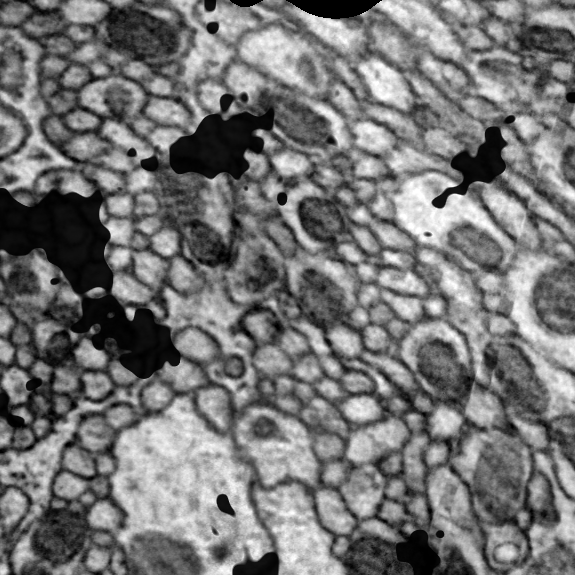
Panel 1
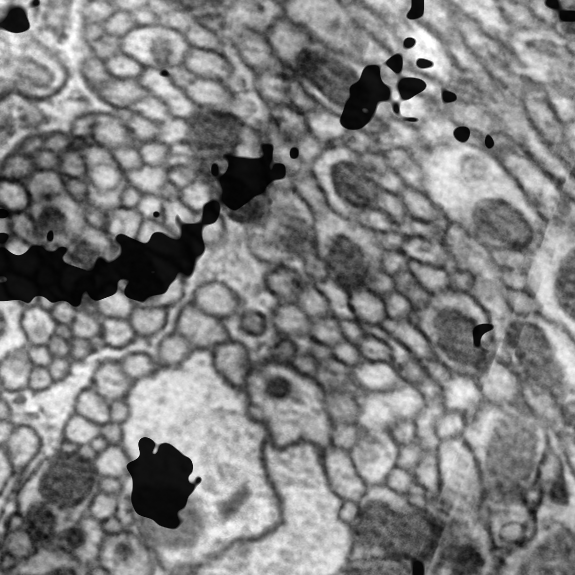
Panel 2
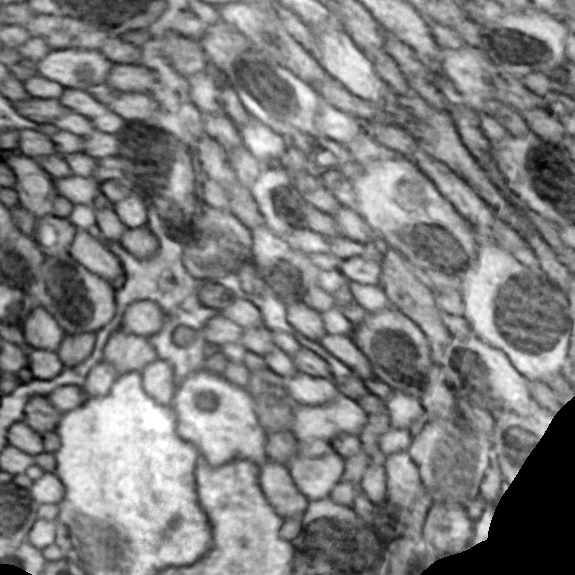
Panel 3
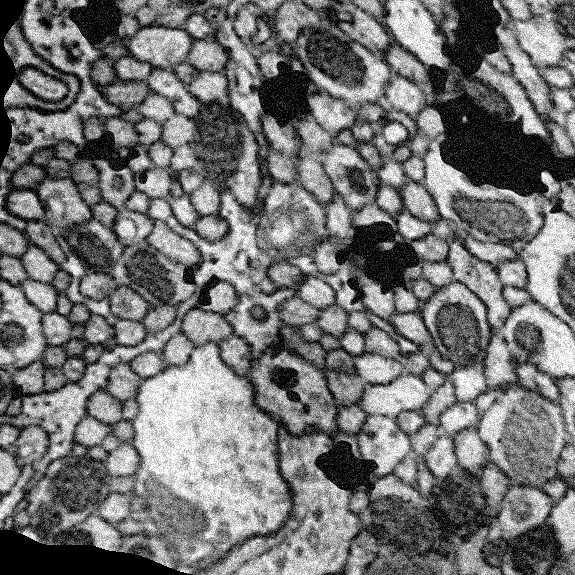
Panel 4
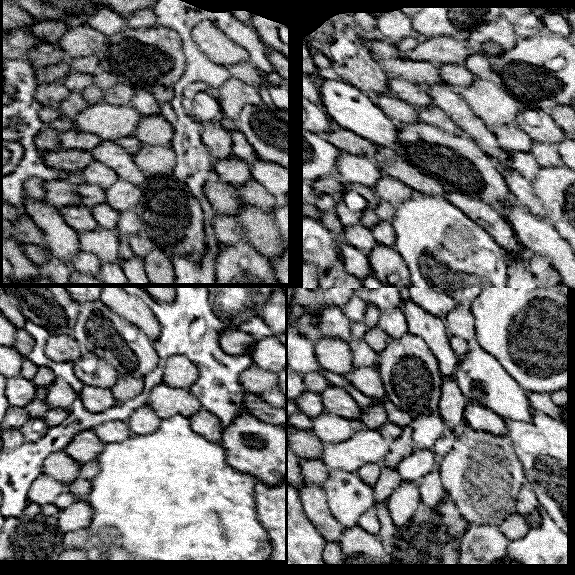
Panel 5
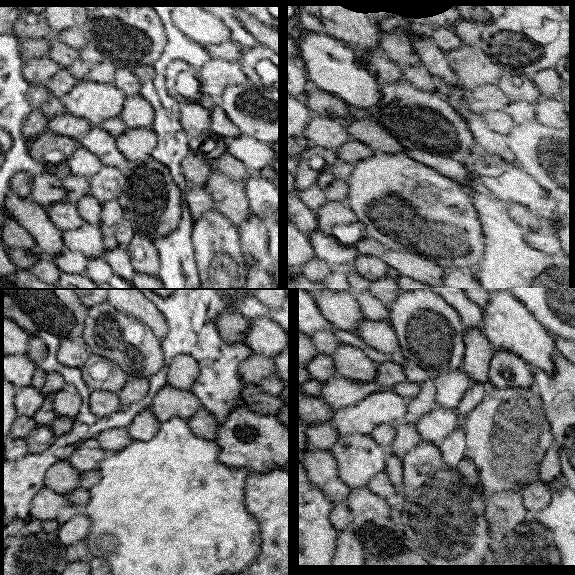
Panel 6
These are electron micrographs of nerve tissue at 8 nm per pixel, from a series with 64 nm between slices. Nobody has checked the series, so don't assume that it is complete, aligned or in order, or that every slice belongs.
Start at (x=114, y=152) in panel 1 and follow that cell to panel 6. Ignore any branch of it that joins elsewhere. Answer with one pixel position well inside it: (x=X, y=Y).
(x=82, y=164)

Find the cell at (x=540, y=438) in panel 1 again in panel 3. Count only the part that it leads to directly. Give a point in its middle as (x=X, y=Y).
(x=484, y=420)

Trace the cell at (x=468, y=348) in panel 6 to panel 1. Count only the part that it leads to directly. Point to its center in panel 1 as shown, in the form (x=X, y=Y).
(x=483, y=409)

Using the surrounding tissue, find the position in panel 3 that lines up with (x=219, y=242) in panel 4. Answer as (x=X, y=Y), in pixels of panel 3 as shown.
(x=144, y=258)

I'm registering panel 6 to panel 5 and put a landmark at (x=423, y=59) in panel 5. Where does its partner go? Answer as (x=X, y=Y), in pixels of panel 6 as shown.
(x=425, y=23)

